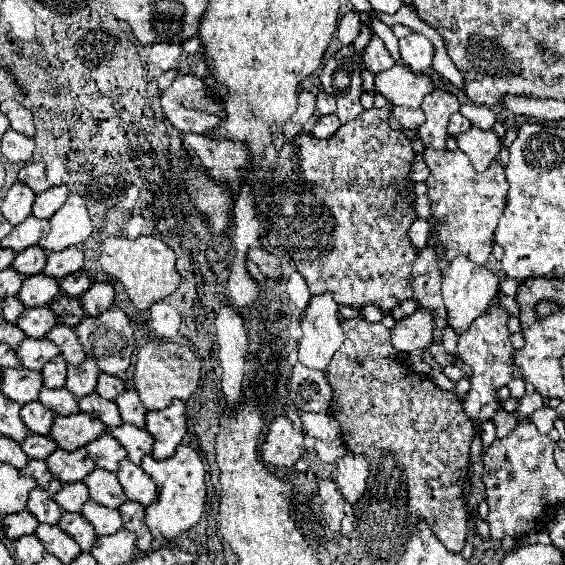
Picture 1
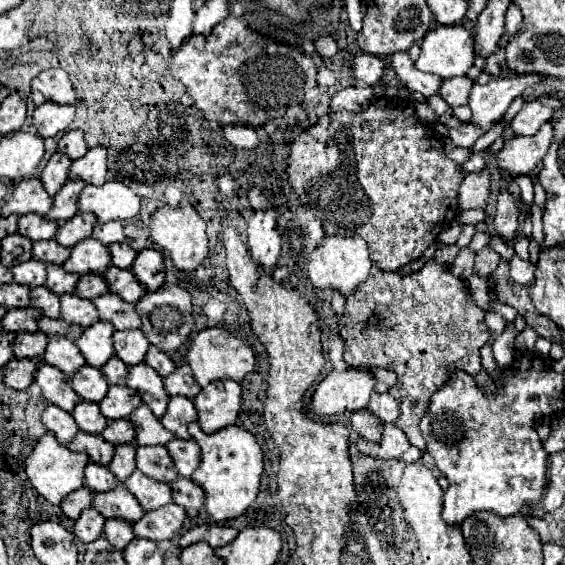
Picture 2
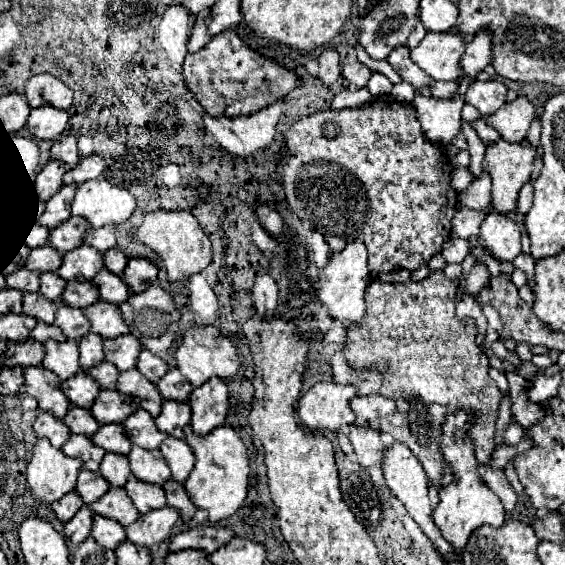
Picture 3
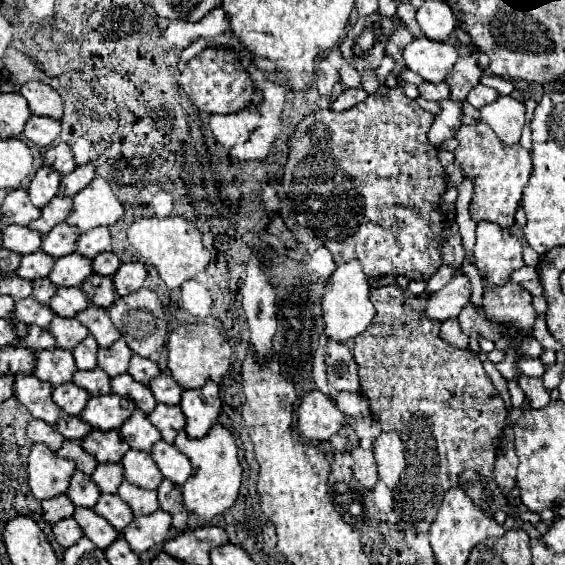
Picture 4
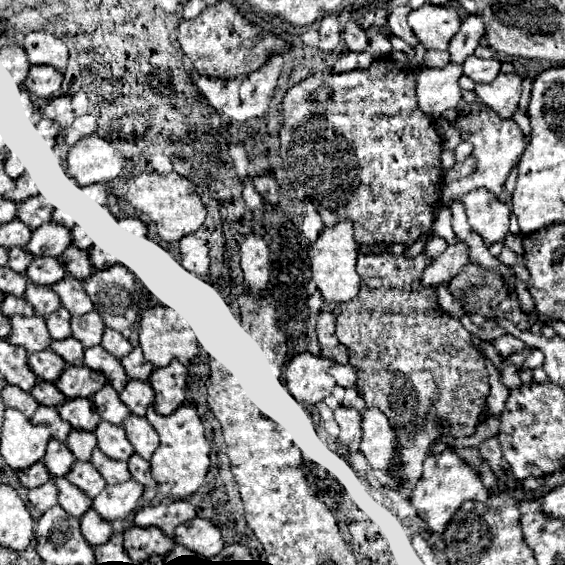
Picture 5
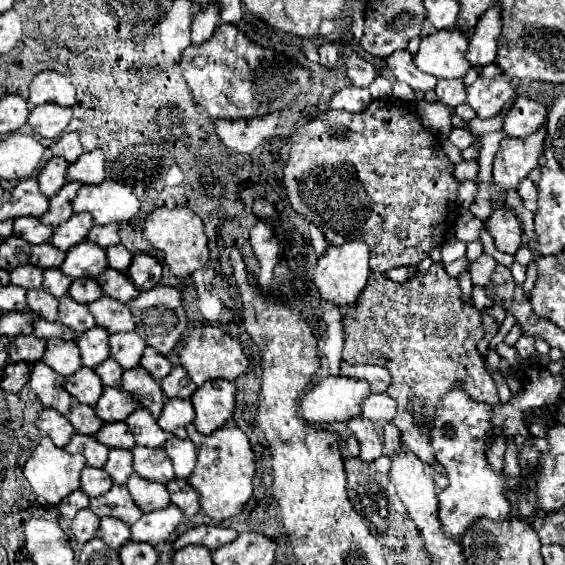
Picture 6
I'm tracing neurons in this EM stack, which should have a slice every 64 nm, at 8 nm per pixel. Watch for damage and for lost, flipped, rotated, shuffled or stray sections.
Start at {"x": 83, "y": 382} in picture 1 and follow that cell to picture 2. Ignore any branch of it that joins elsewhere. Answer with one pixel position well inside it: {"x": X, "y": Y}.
{"x": 131, "y": 347}

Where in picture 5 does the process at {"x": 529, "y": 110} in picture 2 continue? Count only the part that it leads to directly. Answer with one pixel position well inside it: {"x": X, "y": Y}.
{"x": 503, "y": 96}

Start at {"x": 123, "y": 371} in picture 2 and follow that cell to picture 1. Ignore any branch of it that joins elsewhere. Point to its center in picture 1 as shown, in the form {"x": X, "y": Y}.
{"x": 61, "y": 403}

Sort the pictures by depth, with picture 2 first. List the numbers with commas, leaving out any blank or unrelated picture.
2, 6, 3, 5, 4, 1

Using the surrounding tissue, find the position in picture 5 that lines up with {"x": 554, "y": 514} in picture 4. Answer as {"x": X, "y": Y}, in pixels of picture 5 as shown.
{"x": 541, "y": 484}

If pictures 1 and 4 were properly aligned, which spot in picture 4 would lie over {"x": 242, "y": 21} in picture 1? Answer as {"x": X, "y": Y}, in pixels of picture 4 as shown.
{"x": 260, "y": 0}

